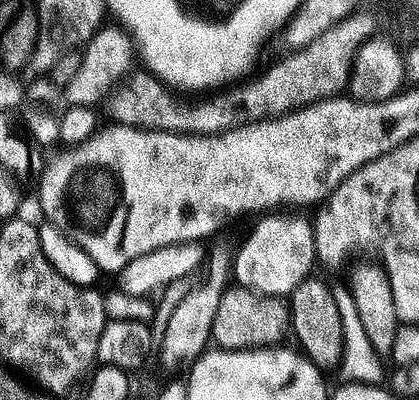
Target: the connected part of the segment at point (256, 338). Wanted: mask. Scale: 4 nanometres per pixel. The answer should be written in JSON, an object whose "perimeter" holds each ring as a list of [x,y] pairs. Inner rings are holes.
{"perimeter":[[[235,285],[221,297],[211,338],[220,351],[261,351],[278,348],[291,330],[291,308],[282,298],[267,298]]]}

